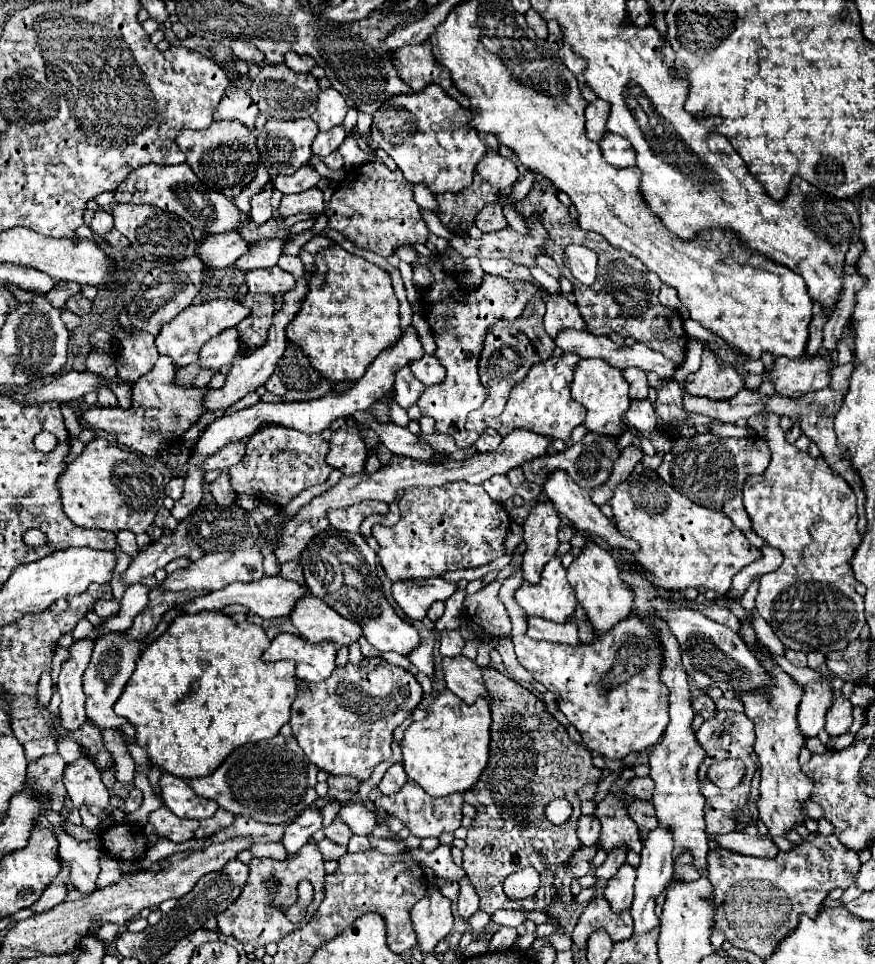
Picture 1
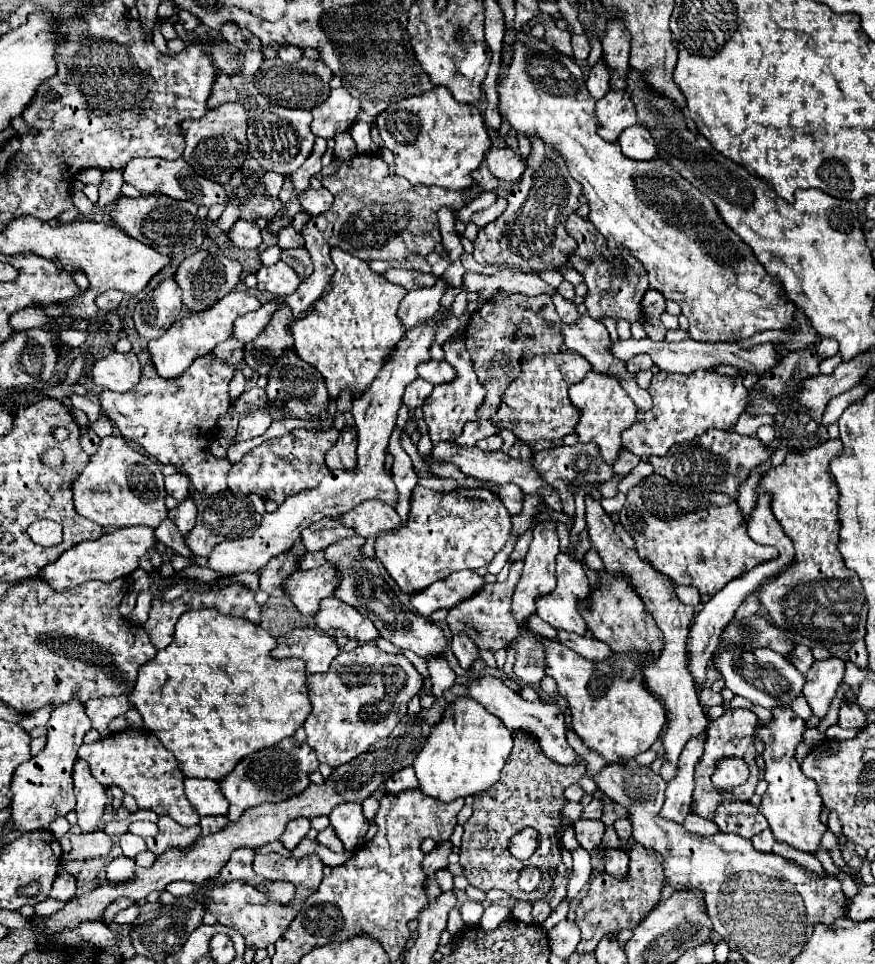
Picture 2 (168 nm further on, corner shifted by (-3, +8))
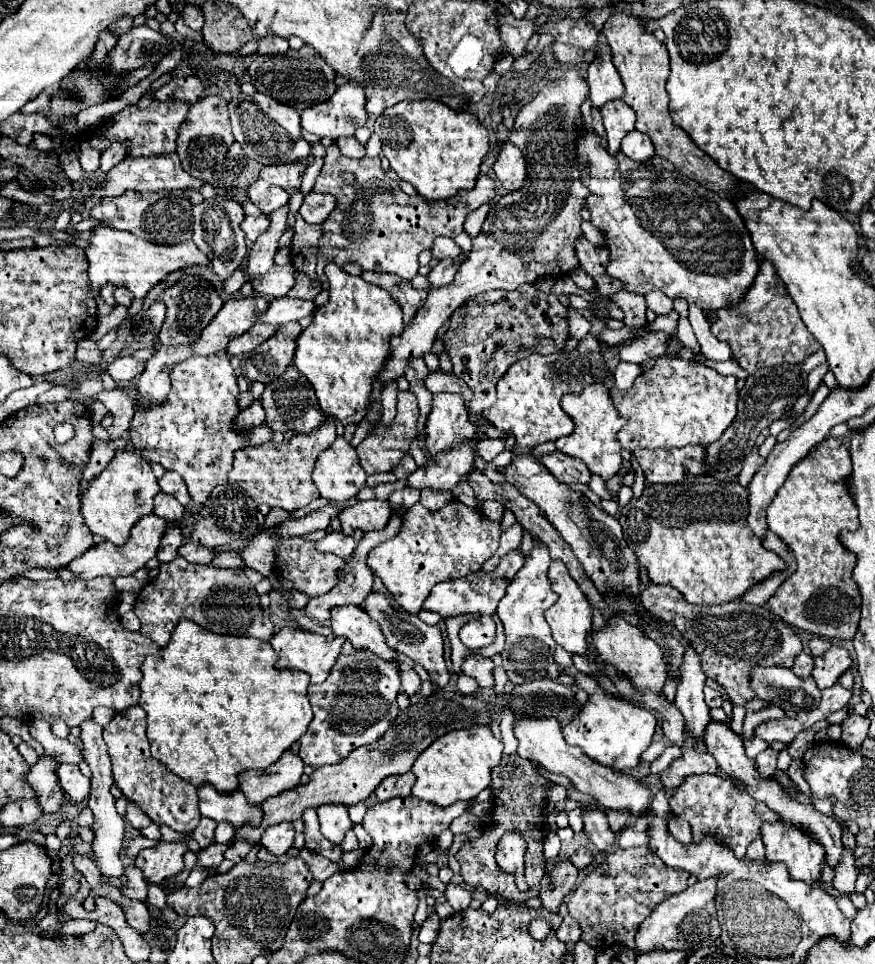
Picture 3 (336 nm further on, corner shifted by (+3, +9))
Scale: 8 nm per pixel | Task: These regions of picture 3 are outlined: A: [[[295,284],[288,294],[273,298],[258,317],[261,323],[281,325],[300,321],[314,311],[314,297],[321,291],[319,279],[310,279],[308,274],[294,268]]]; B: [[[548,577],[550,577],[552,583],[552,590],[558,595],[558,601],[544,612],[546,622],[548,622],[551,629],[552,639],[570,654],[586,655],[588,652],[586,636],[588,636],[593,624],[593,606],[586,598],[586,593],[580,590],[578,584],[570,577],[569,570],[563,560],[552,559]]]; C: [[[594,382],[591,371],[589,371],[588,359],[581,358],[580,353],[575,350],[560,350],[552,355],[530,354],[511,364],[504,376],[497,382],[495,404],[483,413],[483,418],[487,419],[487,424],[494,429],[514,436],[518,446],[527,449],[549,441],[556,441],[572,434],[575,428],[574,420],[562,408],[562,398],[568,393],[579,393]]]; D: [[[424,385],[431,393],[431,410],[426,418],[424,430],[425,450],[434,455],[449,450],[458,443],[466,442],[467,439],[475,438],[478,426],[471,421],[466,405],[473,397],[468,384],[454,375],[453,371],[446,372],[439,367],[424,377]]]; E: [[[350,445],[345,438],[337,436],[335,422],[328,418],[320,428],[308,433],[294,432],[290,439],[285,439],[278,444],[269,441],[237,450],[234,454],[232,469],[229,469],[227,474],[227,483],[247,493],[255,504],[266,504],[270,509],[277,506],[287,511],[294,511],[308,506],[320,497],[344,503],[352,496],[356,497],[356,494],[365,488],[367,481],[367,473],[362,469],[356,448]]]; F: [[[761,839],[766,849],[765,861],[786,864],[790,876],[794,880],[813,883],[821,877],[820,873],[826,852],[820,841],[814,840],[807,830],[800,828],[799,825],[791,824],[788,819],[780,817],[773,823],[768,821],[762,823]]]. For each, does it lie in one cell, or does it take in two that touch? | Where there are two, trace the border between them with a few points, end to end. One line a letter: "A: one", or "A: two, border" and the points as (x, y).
A: two, border (286, 295), (300, 298), (313, 301)
B: one
C: one
D: two, border (431, 393), (437, 391), (456, 392), (463, 397), (466, 403)
E: two, border (337, 436), (317, 456), (312, 469), (312, 480), (321, 496)
F: one

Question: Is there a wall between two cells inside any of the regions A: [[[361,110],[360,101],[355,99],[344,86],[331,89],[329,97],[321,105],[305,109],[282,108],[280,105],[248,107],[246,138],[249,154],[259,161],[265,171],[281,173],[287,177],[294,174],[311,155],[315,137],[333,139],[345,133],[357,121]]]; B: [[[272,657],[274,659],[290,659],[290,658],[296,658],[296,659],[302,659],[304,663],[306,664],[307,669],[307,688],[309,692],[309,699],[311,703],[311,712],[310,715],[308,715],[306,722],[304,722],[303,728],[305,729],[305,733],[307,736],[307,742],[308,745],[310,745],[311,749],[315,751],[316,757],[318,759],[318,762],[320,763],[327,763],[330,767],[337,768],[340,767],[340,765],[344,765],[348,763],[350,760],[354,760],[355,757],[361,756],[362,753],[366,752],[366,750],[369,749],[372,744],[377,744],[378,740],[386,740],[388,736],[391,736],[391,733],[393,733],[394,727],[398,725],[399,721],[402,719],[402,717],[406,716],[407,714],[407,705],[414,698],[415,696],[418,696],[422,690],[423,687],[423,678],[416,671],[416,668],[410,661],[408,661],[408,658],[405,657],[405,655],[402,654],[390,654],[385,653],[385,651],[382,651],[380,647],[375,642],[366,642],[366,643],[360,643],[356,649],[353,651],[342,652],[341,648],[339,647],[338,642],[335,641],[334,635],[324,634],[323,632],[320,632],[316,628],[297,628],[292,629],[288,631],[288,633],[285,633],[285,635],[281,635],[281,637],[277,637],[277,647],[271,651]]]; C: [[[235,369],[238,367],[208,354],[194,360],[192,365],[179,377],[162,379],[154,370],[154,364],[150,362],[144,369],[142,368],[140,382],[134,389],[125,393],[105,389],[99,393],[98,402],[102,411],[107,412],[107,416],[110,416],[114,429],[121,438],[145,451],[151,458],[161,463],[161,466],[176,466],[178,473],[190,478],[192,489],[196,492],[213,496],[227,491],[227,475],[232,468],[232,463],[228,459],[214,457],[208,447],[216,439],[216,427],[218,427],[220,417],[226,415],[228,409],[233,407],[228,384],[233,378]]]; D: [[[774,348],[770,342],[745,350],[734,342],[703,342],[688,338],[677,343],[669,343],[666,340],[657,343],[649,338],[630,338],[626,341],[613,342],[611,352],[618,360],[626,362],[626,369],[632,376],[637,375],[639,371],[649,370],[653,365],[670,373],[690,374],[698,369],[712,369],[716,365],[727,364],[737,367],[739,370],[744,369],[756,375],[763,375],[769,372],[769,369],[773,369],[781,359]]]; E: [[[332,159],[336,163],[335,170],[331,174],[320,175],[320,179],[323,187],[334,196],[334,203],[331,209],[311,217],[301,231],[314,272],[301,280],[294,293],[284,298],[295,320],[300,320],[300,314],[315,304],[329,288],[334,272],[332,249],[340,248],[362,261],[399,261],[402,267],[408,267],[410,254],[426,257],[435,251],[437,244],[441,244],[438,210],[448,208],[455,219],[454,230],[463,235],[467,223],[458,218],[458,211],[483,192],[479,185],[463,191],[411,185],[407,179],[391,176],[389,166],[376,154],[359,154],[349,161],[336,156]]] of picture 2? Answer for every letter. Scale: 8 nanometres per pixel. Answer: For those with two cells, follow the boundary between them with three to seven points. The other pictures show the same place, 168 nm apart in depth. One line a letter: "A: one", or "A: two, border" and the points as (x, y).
A: two, border (311, 110), (312, 118), (309, 129), (315, 136)
B: two, border (341, 652), (331, 661), (325, 672), (307, 674)
C: one
D: two, border (625, 361), (634, 355), (646, 353), (653, 364)
E: one

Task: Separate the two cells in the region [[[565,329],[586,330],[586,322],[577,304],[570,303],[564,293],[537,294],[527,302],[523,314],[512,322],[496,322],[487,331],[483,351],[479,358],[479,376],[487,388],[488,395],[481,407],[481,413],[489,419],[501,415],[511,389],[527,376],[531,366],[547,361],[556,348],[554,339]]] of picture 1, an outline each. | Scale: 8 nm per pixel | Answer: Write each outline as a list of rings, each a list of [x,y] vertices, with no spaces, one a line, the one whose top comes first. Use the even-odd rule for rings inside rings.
[[[546,290],[540,294],[540,298],[546,308],[544,328],[552,339],[557,338],[558,333],[565,329],[586,330],[586,322],[577,304],[570,303],[564,293],[550,293]]]
[[[540,294],[527,302],[523,314],[512,322],[496,322],[487,331],[483,351],[479,358],[479,376],[487,388],[488,395],[481,407],[481,413],[489,419],[501,415],[511,393],[511,389],[527,376],[531,366],[547,361],[556,348],[554,339],[548,336],[544,328],[543,317],[546,308]]]

